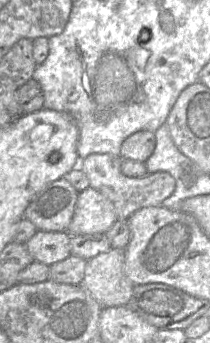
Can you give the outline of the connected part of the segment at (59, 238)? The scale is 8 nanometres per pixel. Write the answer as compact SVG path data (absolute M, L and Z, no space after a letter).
M38 230L25 244L34 261L50 266L71 255L70 240L66 231Z

